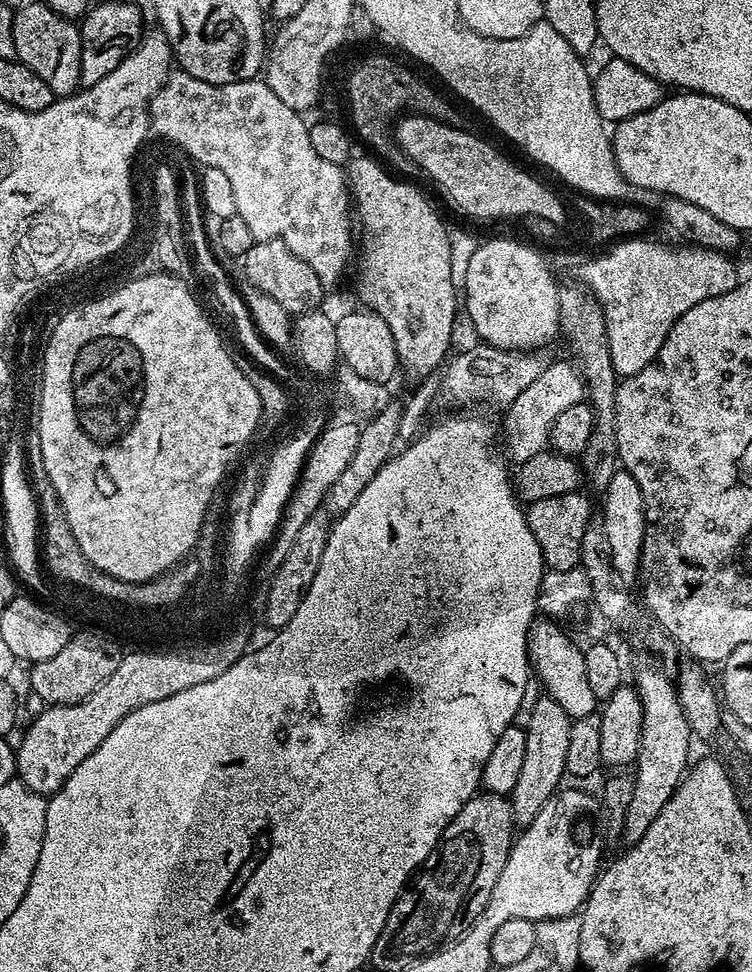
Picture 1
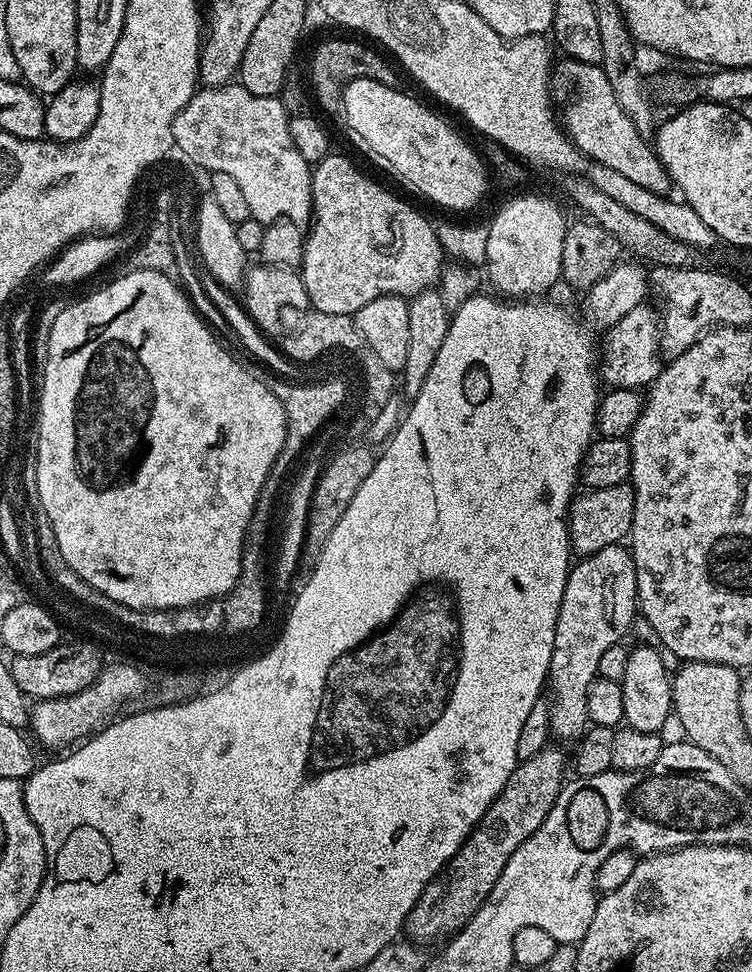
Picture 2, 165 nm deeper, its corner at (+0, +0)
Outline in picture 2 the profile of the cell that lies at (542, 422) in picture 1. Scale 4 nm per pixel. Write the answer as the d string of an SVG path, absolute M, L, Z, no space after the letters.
M647 303L634 306L626 318L603 333L602 351L598 356L598 376L609 389L635 388L647 389L655 382L662 367L662 349L660 346L661 325L658 323L658 312L648 308Z

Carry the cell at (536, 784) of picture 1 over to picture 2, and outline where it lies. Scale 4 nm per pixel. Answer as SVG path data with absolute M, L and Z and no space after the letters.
M611 544L594 554L577 559L569 567L566 590L562 594L562 606L558 610L558 622L554 630L554 650L550 654L550 666L546 681L547 691L552 691L548 700L550 722L548 731L560 740L575 742L589 727L588 691L598 679L598 662L610 646L621 643L624 635L632 628L632 619L637 619L638 601L636 599L636 571L632 553L620 544Z

